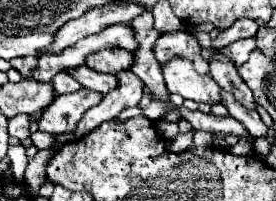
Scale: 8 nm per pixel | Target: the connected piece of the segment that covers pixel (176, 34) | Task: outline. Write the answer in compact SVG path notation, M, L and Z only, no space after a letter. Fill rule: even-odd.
M172 31L172 33L160 35L154 45L154 55L156 55L158 63L166 63L174 55L190 59L194 63L196 71L202 75L208 73L208 69L210 69L208 61L202 55L202 47L198 45L198 39L188 31Z

